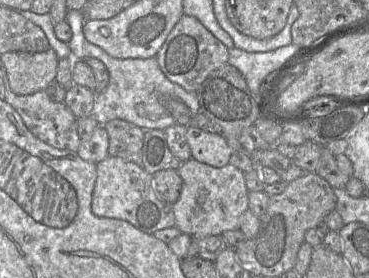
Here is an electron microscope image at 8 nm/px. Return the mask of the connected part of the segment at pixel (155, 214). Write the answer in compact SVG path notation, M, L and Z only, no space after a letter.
M109 155L96 163L96 167L97 178L91 201L94 215L128 221L135 228L148 234L175 226L172 204L166 202L156 192L153 174L148 173L140 165Z

